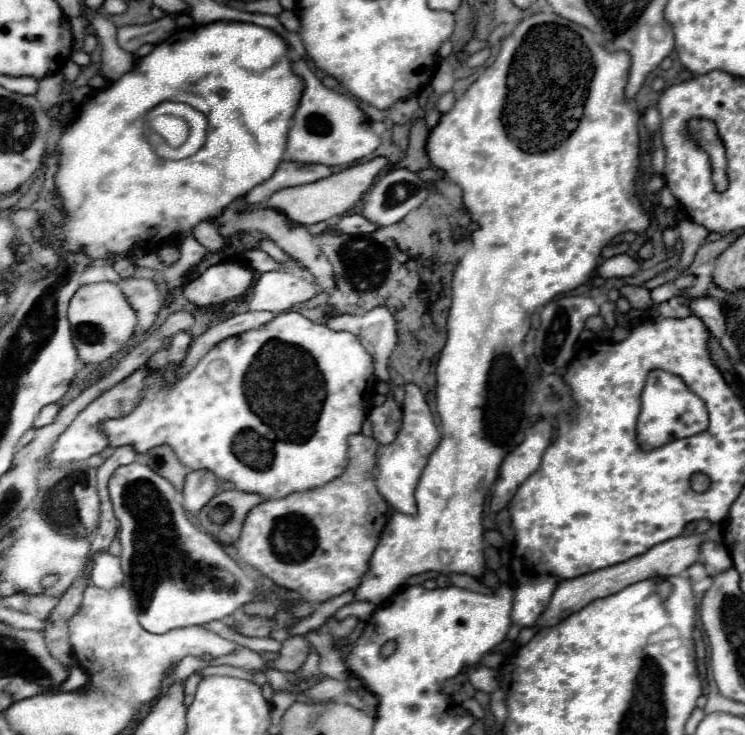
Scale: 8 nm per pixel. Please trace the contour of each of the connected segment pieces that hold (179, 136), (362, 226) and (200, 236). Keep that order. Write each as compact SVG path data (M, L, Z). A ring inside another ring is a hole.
M158 116L152 128L170 144L182 144L182 140L186 140L186 132L188 132L186 122L176 116Z
M344 214L336 224L330 226L336 234L364 235L374 232L374 224L370 224L362 214Z
M202 222L202 224L198 224L198 228L194 228L192 236L194 236L200 244L204 244L210 252L220 252L220 250L228 244L228 238L222 236L222 234L218 232L218 228L214 230L214 222Z

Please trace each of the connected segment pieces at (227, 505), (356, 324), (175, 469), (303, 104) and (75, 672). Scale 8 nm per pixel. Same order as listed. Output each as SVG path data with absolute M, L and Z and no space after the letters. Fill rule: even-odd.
M226 490L214 496L206 508L198 514L198 520L202 528L218 538L222 544L232 544L238 540L242 532L242 524L250 508L264 502L260 494L248 494L240 490Z
M378 306L362 316L332 316L328 318L328 328L332 330L346 330L352 332L362 346L374 358L374 374L378 380L388 382L388 356L394 350L398 336L396 336L396 320L384 308Z
M170 446L152 448L150 452L144 454L144 462L146 462L154 472L158 472L160 476L164 476L176 490L182 490L184 478L186 478L186 474L188 474L190 470L174 456L174 450L172 450Z
M294 60L292 70L304 80L304 90L292 116L292 128L288 130L284 160L294 160L302 164L344 166L364 156L370 156L380 146L380 136L372 132L370 120L354 100L326 88L304 60Z
M74 666L74 668L70 668L70 680L66 680L66 684L62 684L62 690L66 690L66 692L80 690L86 686L86 682L88 682L86 670L80 666Z

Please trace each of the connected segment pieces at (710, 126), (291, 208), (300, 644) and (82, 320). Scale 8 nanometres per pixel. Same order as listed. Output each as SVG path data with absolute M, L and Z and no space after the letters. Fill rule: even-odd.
M692 120L688 130L710 156L712 178L714 178L716 188L726 190L726 184L728 184L728 180L726 180L726 152L724 152L724 144L718 138L714 122L710 122L710 120Z
M374 158L370 162L346 168L342 172L336 172L336 174L332 174L328 178L322 178L318 182L312 182L312 184L282 188L282 190L274 192L268 198L266 208L278 210L280 214L286 216L286 220L290 224L298 224L298 226L310 226L310 224L316 224L316 222L330 220L334 216L342 216L344 212L348 212L362 198L362 194L370 188L374 178L378 176L378 172L382 168L386 168L386 164L388 164L386 158Z
M292 636L284 640L280 658L270 662L270 668L278 668L282 672L296 672L312 652L312 644L304 636ZM306 650L306 652L304 652Z
M98 282L80 286L76 290L76 294L70 300L68 320L72 326L72 340L80 360L84 364L98 364L108 360L116 350L124 348L124 344L130 340L136 326L136 312L124 298L118 284Z

